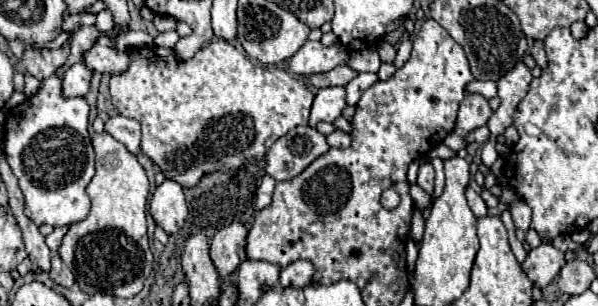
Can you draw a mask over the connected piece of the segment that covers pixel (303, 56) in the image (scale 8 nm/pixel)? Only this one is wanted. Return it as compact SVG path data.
M307 40L299 52L289 60L289 68L293 74L309 76L319 72L329 72L331 68L347 62L347 50L341 44L323 46L321 42Z

